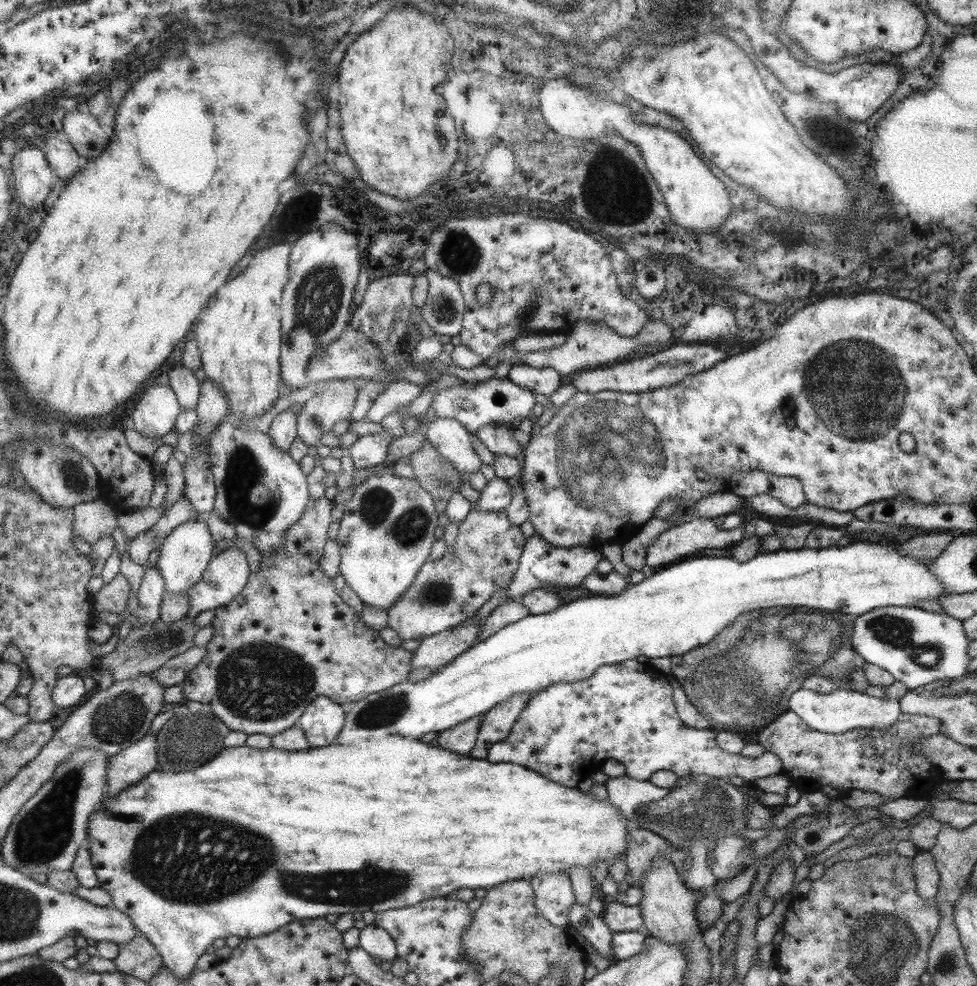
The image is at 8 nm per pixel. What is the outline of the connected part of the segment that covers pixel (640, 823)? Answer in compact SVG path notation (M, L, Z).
M626 775L609 778L606 785L607 800L619 808L620 813L627 818L629 826L656 831L664 836L667 842L681 848L682 856L676 862L682 863L686 857L691 858L689 867L681 878L687 888L701 894L698 902L698 925L699 932L703 935L704 931L722 916L722 906L725 902L717 891L717 884L738 876L741 866L746 864L747 868L747 865L751 865L755 859L755 853L752 852L753 841L745 840L741 832L747 829L749 801L754 801L756 797L738 790L738 787L733 785L728 777L717 779L716 776L708 775L679 777L674 786L670 788L660 788L651 781L640 781Z

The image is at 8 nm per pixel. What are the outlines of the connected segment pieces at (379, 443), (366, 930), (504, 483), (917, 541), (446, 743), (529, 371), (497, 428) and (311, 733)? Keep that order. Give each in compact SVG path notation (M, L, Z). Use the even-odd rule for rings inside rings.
M386 429L380 433L363 435L356 439L355 443L348 448L355 468L371 469L383 463L393 439L393 434Z
M366 925L360 929L359 947L363 948L370 956L380 958L382 961L397 958L395 940L387 930L374 925Z
M494 477L482 489L480 499L474 502L474 509L485 511L504 511L511 504L515 491L510 480Z
M944 531L916 536L901 546L901 554L916 560L924 560L925 563L932 562L946 551L948 545L955 540L954 536L956 534Z
M483 715L468 719L456 727L448 727L447 731L439 733L439 747L450 752L468 755L476 744Z
M514 365L506 378L522 388L544 396L552 396L566 381L556 369L528 365Z
M491 423L484 425L476 434L481 441L491 450L494 456L508 455L517 457L522 454L519 437L516 430L508 427L506 423Z
M318 696L299 718L309 745L318 748L335 744L347 718L345 705L326 696Z

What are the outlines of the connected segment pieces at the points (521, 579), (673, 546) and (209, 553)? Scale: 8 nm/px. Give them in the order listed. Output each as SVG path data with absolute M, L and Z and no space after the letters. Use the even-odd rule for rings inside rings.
M534 535L528 538L515 579L505 588L504 603L512 600L515 596L524 597L537 588L577 590L582 585L582 581L592 574L594 568L598 566L598 562L604 558L600 550L584 545L572 548L556 547Z
M696 518L682 525L666 529L662 534L656 536L652 540L652 544L646 548L646 562L649 567L660 567L663 565L673 565L688 558L693 552L698 552L704 549L726 549L738 546L744 537L744 524L740 524L738 528L733 530L721 530L718 528L718 521L708 518Z
M206 518L203 520L188 519L178 528L174 528L174 531L164 540L164 544L159 551L162 555L155 567L160 572L160 576L164 578L165 590L170 591L170 594L187 592L190 587L194 587L196 583L203 579L208 568L210 568L210 560L213 560L214 542L212 542L212 534L208 530Z

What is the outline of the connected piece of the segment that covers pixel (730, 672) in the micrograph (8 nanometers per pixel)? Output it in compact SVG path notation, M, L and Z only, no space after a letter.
M804 607L744 612L734 623L724 627L710 643L696 647L685 655L672 657L670 674L686 691L692 705L697 706L710 720L711 728L737 730L742 736L749 730L756 733L790 710L792 695L804 688L804 680L812 676L842 678L854 668L862 668L866 660L855 651L851 640L855 618L842 612L828 614L819 609Z

